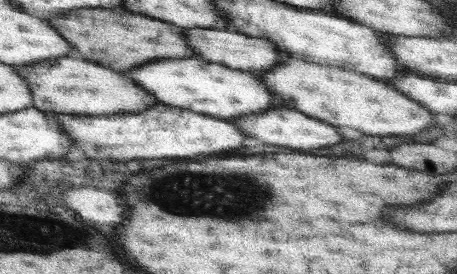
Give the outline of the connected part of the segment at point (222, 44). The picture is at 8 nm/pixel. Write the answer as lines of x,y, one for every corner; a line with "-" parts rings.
192,27
188,28
184,34
186,34
186,41
194,50
195,57
200,57
210,63
230,66
232,69
248,70
254,73
256,71
268,71
274,65
278,65
278,63
290,58
286,52
274,47
274,42
250,37
242,32
230,29

